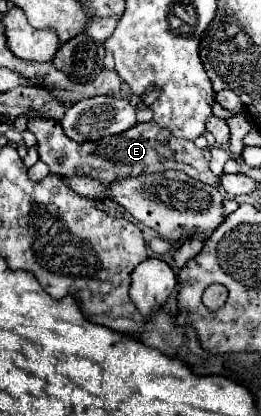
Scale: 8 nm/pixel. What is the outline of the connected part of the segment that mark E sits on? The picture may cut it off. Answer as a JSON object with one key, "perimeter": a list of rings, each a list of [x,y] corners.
{"perimeter":[[[28,111],[28,131],[32,131],[38,139],[38,153],[40,159],[50,167],[50,173],[72,177],[72,175],[88,175],[92,179],[98,179],[100,183],[108,185],[124,177],[138,177],[148,173],[160,173],[168,169],[184,171],[186,175],[208,181],[210,185],[218,185],[220,177],[216,177],[210,171],[210,147],[198,149],[188,139],[176,139],[168,137],[168,143],[160,143],[156,137],[160,133],[160,125],[156,121],[138,123],[130,127],[128,131],[114,137],[114,141],[72,141],[64,135],[60,121],[46,119],[36,115],[36,111]]]}

